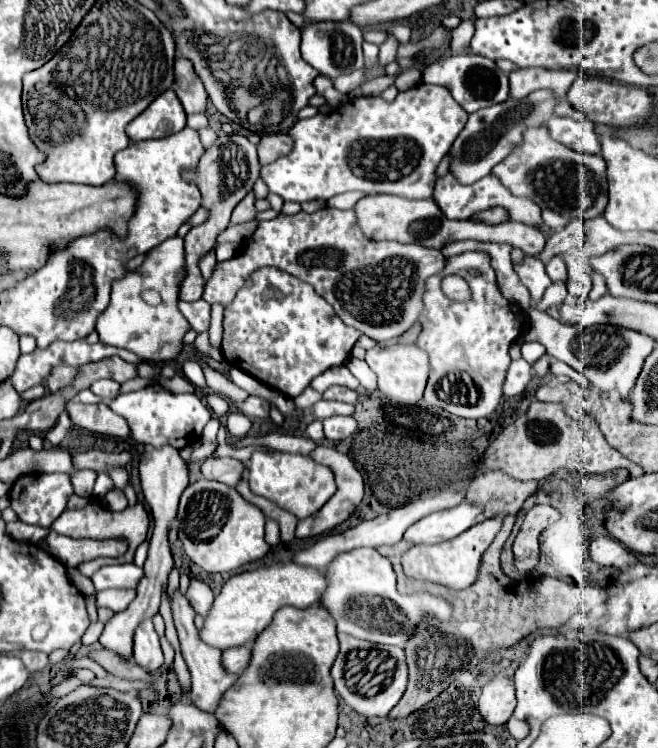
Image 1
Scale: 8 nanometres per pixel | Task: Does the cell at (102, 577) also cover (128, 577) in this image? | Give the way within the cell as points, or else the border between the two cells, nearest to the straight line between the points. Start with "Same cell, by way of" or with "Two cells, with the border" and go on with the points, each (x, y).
Same cell, by way of (113, 582)

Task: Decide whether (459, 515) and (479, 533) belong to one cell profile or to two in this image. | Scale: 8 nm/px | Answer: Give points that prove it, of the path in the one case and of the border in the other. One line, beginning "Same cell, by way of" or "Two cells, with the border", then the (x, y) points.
Two cells, with the border (412, 544), (439, 544), (440, 542), (454, 539), (481, 520)

